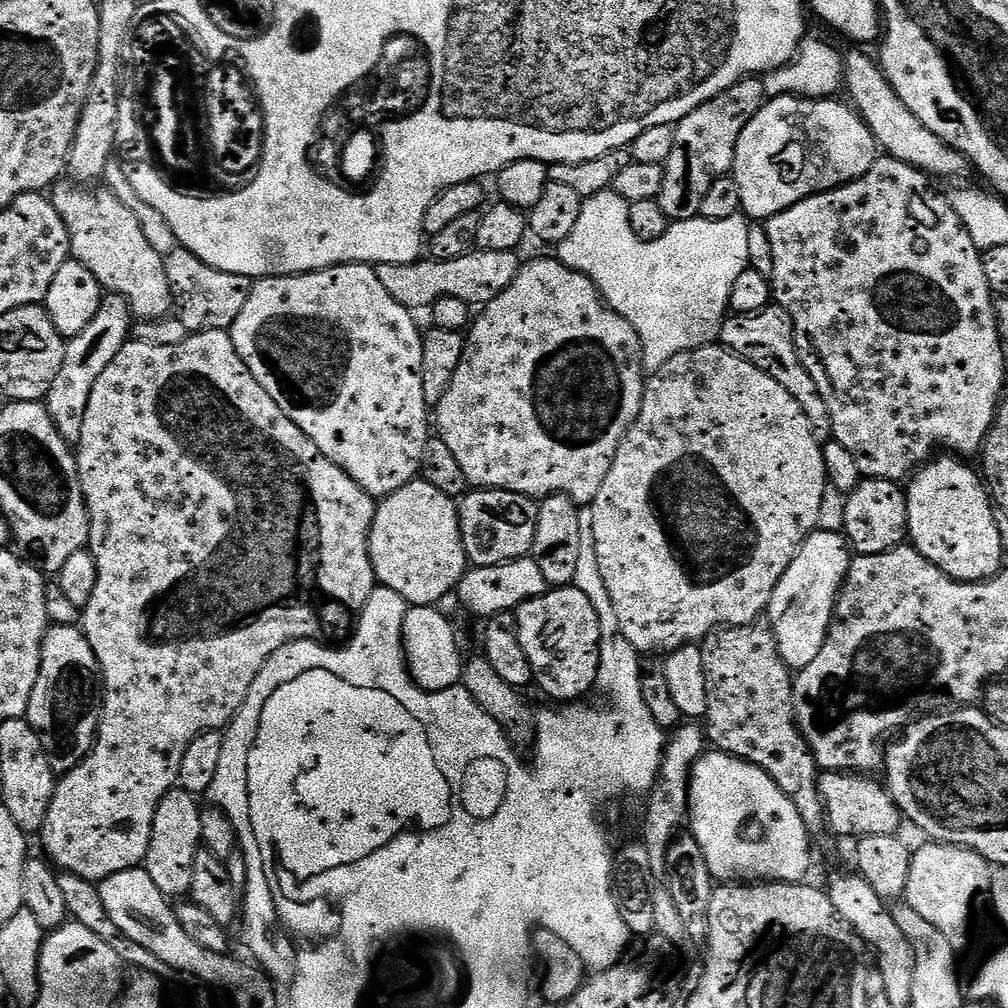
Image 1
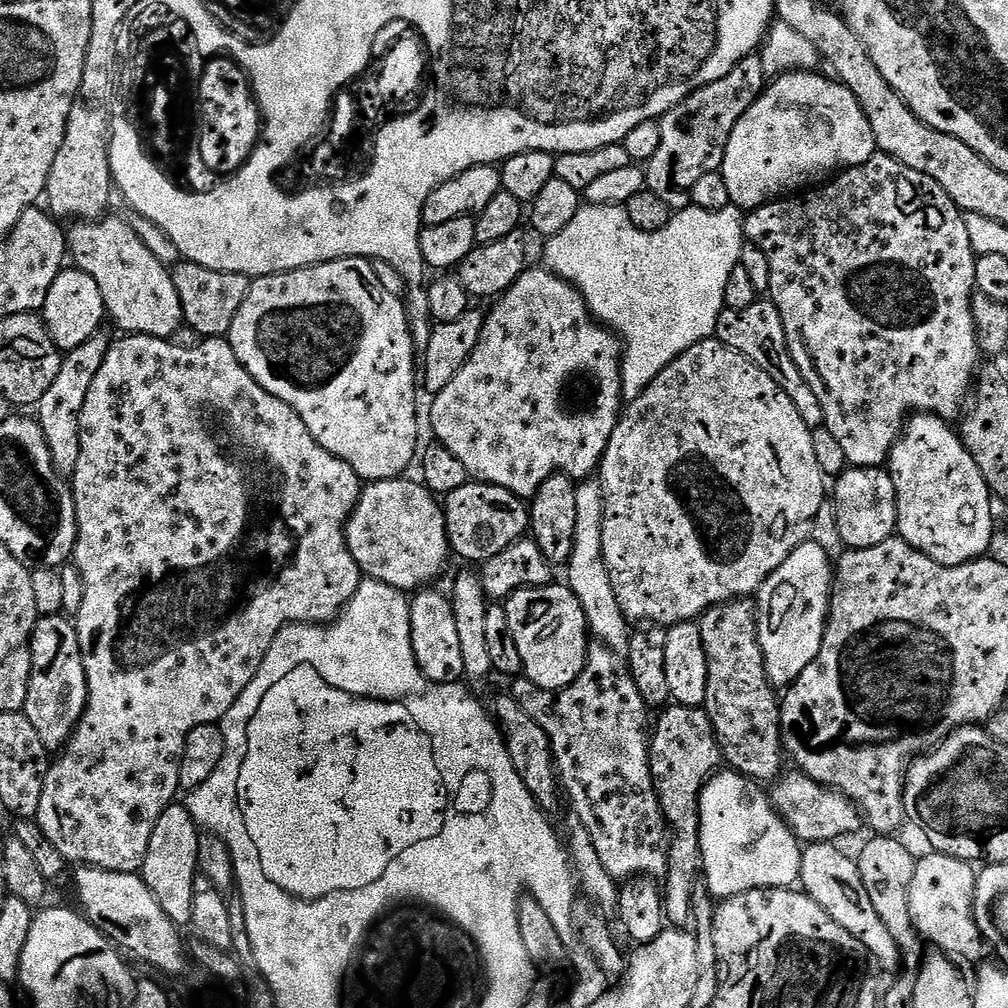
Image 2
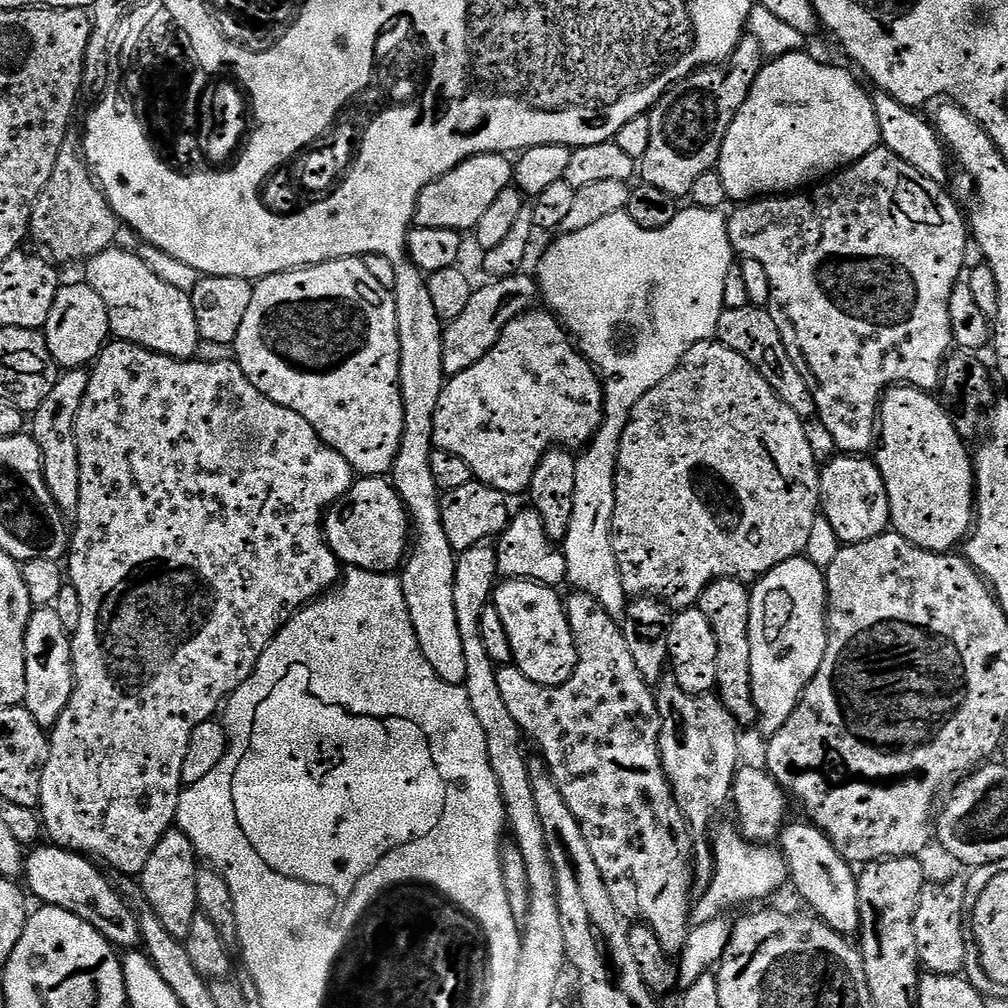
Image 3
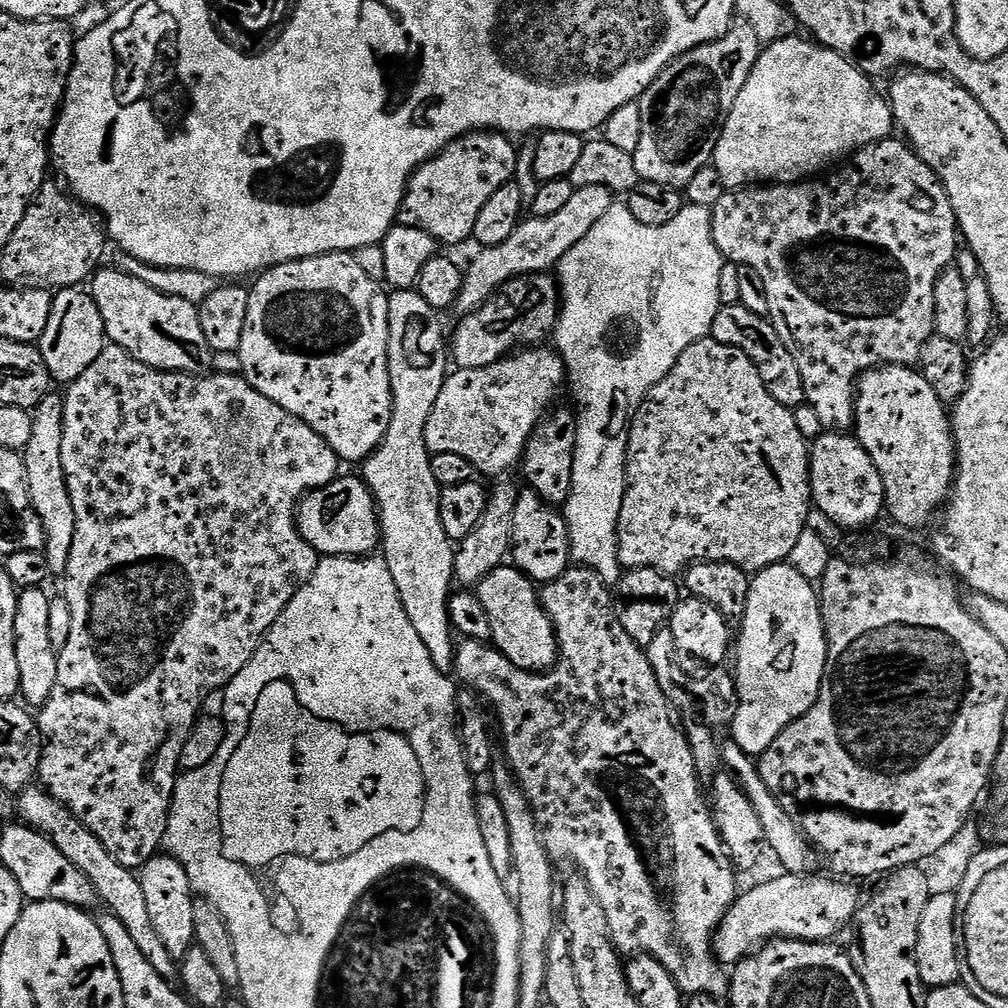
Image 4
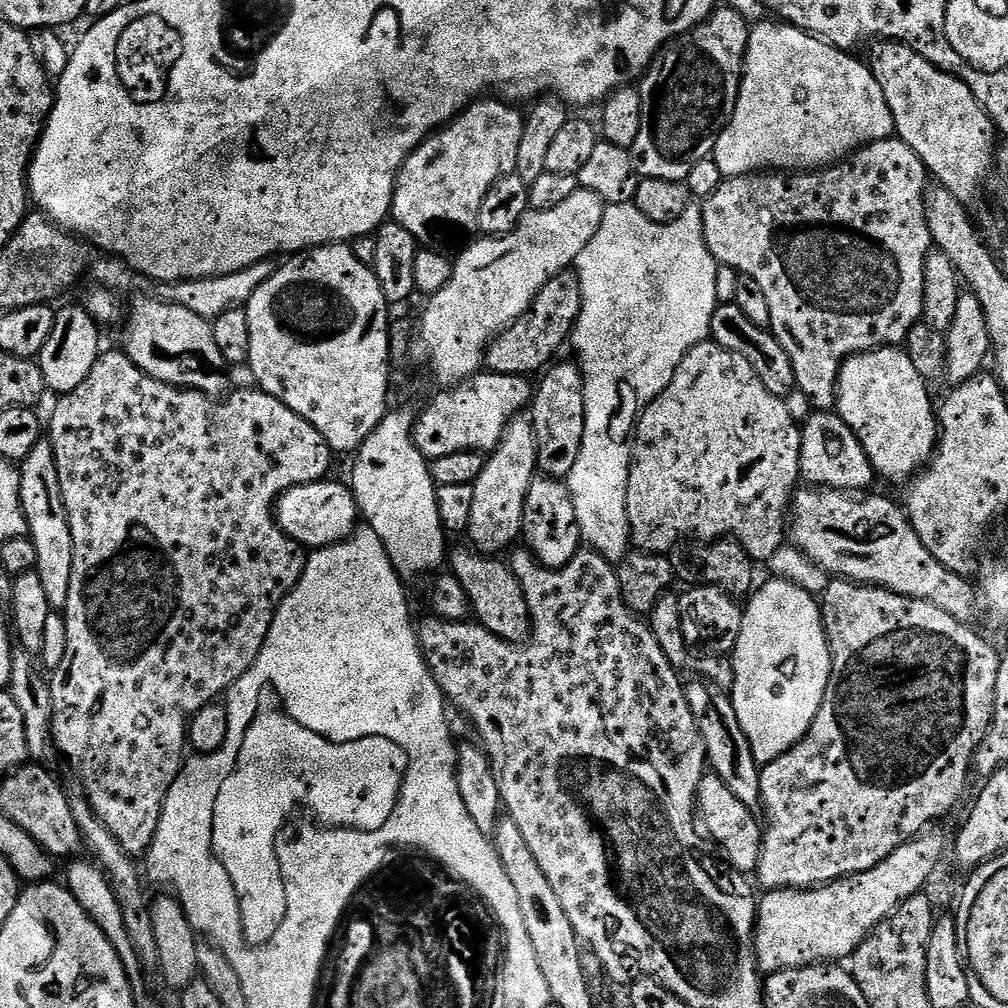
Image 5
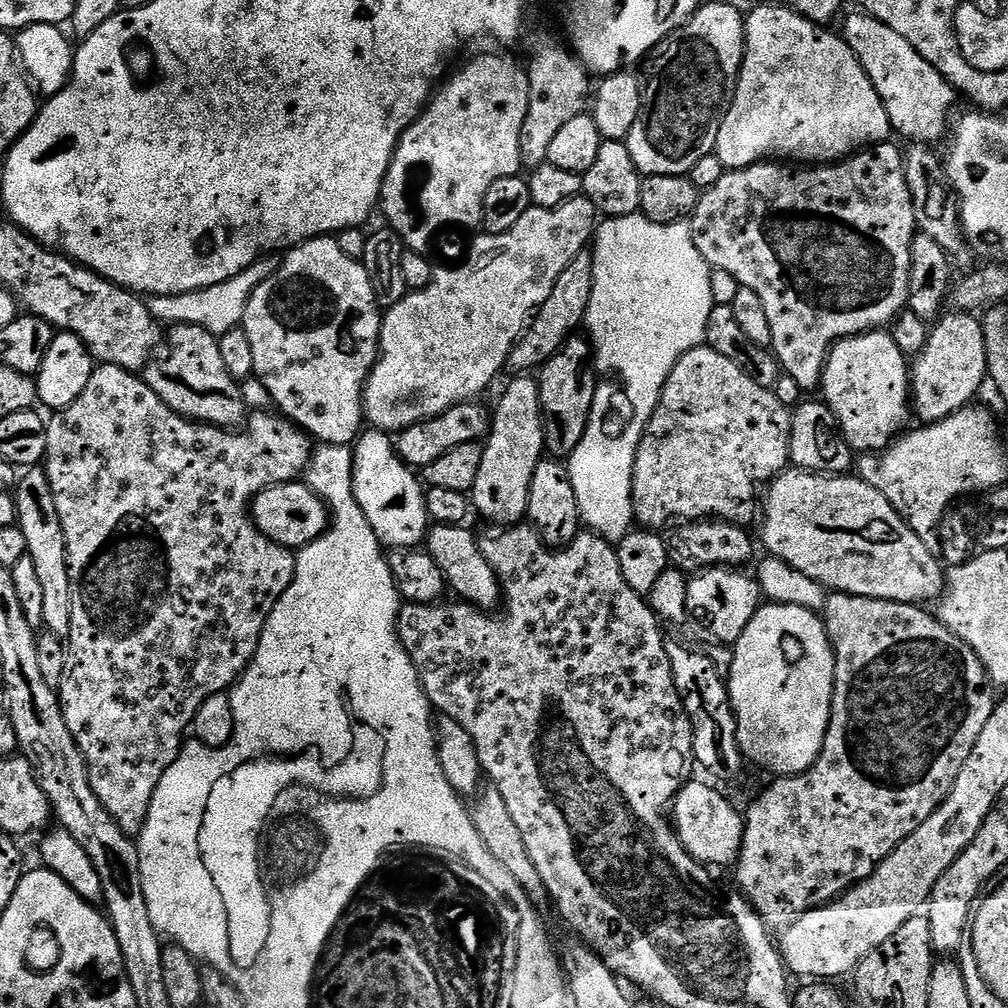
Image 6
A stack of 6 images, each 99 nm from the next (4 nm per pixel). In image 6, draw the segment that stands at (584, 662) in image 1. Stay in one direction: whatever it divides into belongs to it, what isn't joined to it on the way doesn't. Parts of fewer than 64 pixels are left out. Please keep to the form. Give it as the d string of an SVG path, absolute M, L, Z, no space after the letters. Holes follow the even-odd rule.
M436 524L429 527L426 537L426 550L434 562L438 562L438 570L446 578L449 589L457 592L459 599L465 604L473 604L475 608L496 610L501 607L502 593L500 580L496 571L486 562L478 543L478 536L471 532L471 527L463 524Z

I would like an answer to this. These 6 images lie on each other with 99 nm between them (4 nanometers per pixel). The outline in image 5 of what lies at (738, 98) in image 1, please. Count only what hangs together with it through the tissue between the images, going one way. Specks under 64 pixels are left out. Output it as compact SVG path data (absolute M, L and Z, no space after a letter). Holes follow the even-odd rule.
M717 7L697 28L679 37L663 53L664 60L663 56L657 59L644 73L638 84L642 98L642 126L630 149L636 172L641 178L649 176L687 181L690 170L694 170L698 162L711 157L722 130L734 114L734 106L740 93L740 78L744 74L749 31L750 22L742 18L738 10Z

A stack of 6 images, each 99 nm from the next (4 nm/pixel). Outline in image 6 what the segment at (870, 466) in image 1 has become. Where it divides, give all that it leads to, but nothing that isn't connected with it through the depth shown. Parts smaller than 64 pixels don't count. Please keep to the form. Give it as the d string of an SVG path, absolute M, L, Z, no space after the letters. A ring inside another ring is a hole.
M892 142L873 144L839 162L823 166L785 166L780 162L761 162L748 168L734 168L725 171L714 186L703 189L700 200L690 217L692 241L698 246L698 254L702 254L708 267L726 270L726 274L734 274L741 288L754 290L758 298L762 298L762 307L766 309L766 319L770 322L770 349L780 364L783 375L794 378L798 382L801 393L808 394L821 387L824 379L824 361L828 359L828 349L837 340L845 340L848 336L860 336L864 332L874 332L891 325L892 321L905 311L908 306L908 287L910 286L910 246L917 234L914 203L911 201L910 187L907 186L904 173L904 153L896 149Z

